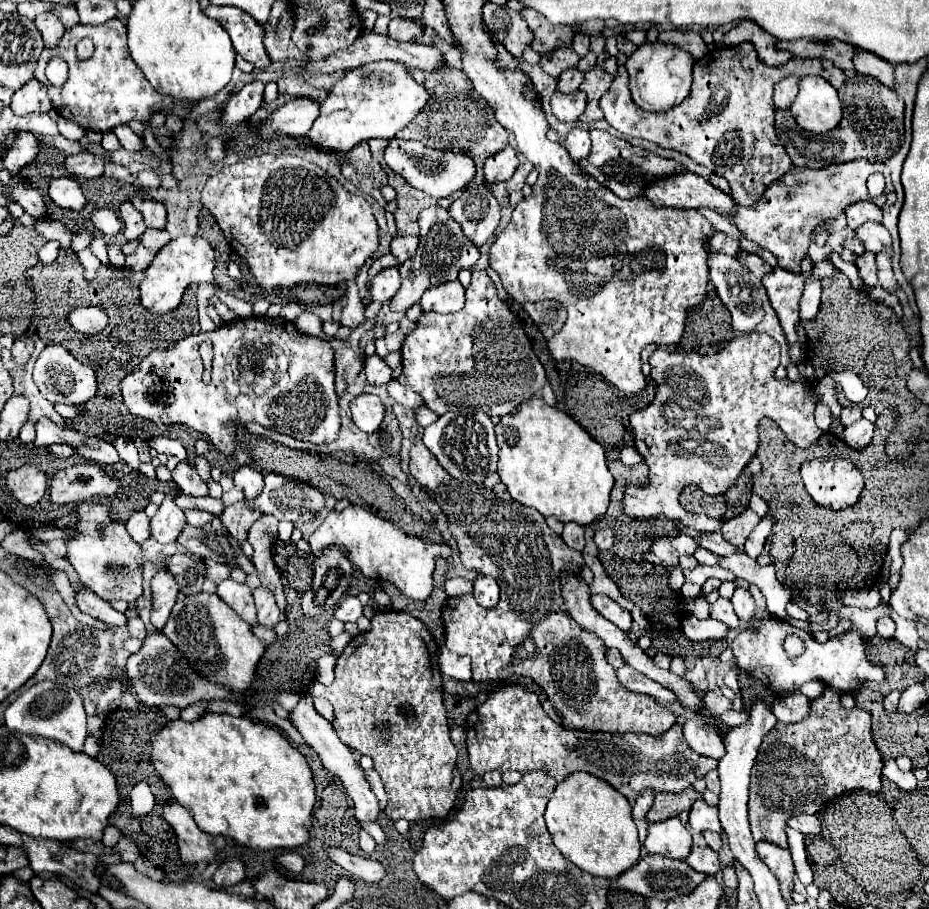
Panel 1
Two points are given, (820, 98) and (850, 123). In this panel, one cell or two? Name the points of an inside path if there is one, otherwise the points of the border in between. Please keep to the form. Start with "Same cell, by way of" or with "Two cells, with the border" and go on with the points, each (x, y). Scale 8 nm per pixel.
Two cells, with the border (792, 110), (798, 127), (803, 127), (814, 135), (824, 135), (824, 133), (833, 131), (840, 124), (842, 118), (842, 102), (838, 97), (838, 89)

